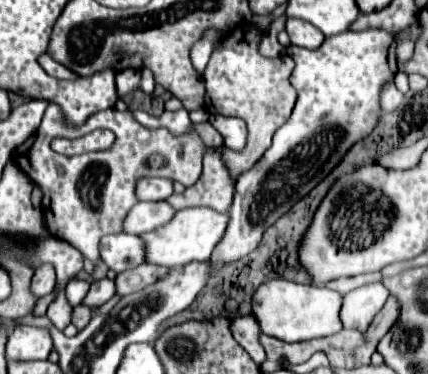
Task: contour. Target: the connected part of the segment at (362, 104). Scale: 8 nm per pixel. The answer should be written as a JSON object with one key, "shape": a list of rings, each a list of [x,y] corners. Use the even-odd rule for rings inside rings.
{"shape":[[[363,30],[363,32],[345,32],[337,36],[329,36],[317,50],[305,50],[299,46],[289,46],[287,54],[295,62],[295,70],[291,74],[291,84],[295,86],[299,98],[295,110],[285,126],[281,126],[273,138],[271,148],[257,160],[249,170],[241,172],[235,186],[235,200],[229,210],[229,226],[225,230],[225,238],[213,250],[211,262],[221,266],[225,262],[241,260],[245,254],[253,252],[263,232],[277,222],[289,208],[301,200],[305,194],[313,190],[343,158],[343,154],[359,140],[371,134],[377,124],[379,112],[379,90],[383,84],[395,76],[397,58],[395,58],[397,36],[383,30]]]}

